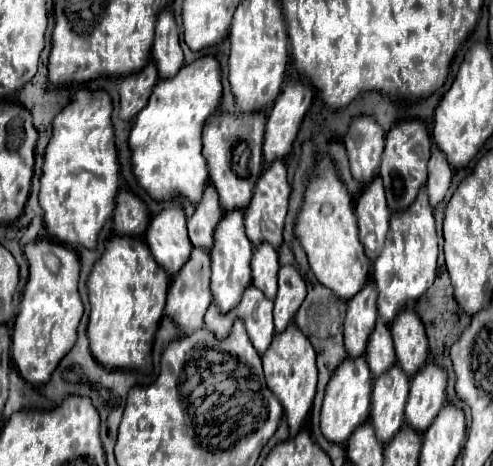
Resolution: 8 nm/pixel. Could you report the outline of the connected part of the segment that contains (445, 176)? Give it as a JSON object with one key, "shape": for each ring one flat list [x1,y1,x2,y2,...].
{"shape":[[433,146,433,154,429,160,429,178,425,184,431,208,437,208,437,204,445,198,445,194,451,186,451,178,453,178,451,166,445,162,445,156,441,154,441,150,437,150]]}

